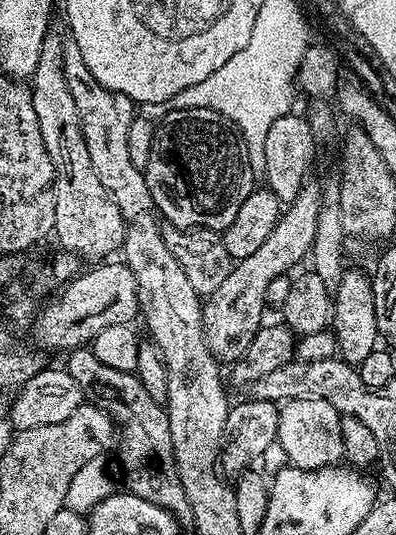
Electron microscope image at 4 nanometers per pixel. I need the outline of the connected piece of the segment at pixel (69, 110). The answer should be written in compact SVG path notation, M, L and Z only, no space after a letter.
M50 34L42 42L42 54L38 54L38 66L34 70L34 74L30 78L30 87L32 90L32 101L34 102L34 112L38 114L38 126L42 130L42 142L46 146L46 154L50 154L50 162L54 166L56 171L56 181L52 183L52 189L54 190L54 222L56 227L54 229L54 236L60 239L60 244L65 253L75 254L77 257L92 260L88 262L100 262L108 256L111 252L119 253L121 251L124 242L124 219L122 214L118 210L118 206L114 206L114 202L106 194L106 190L102 186L102 182L98 182L98 174L94 174L94 165L90 163L90 150L86 150L86 138L82 134L82 122L78 118L78 106L74 106L74 98L70 95L70 86L66 86L66 74L64 73L64 45L63 39L59 40L56 34Z

